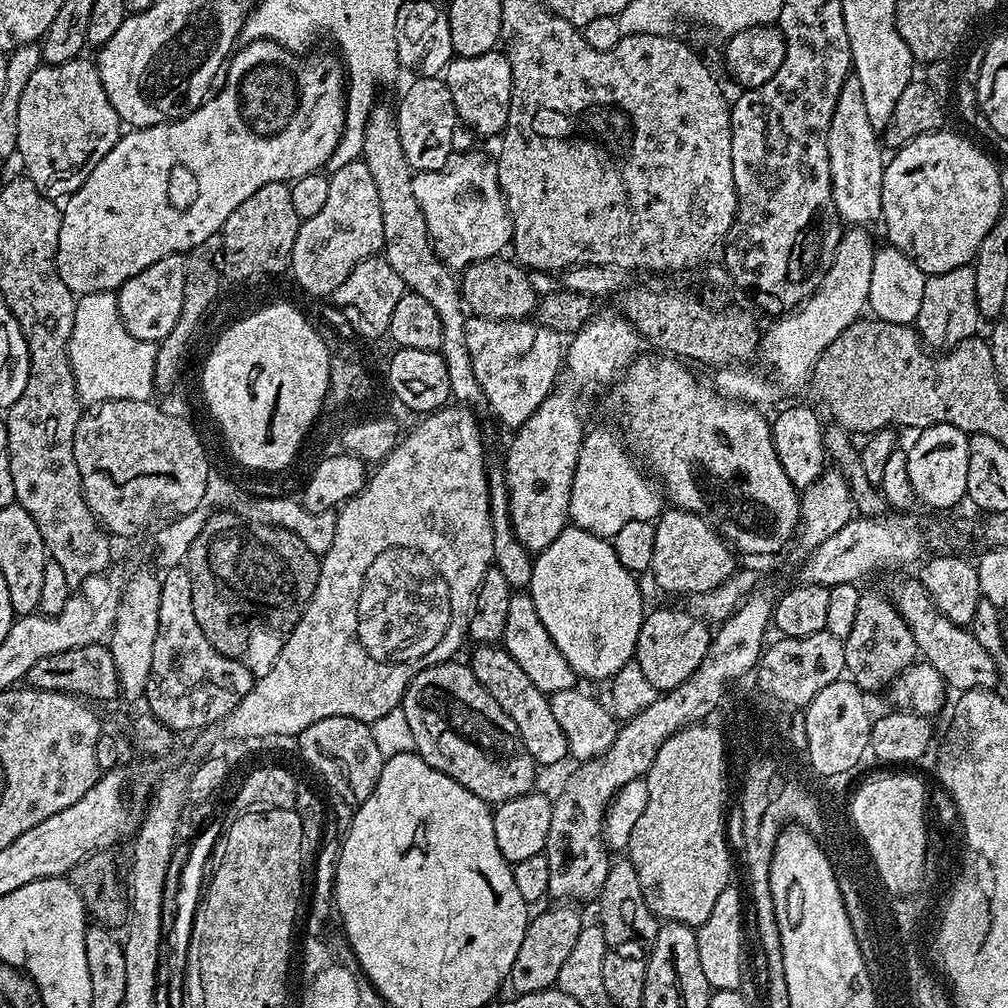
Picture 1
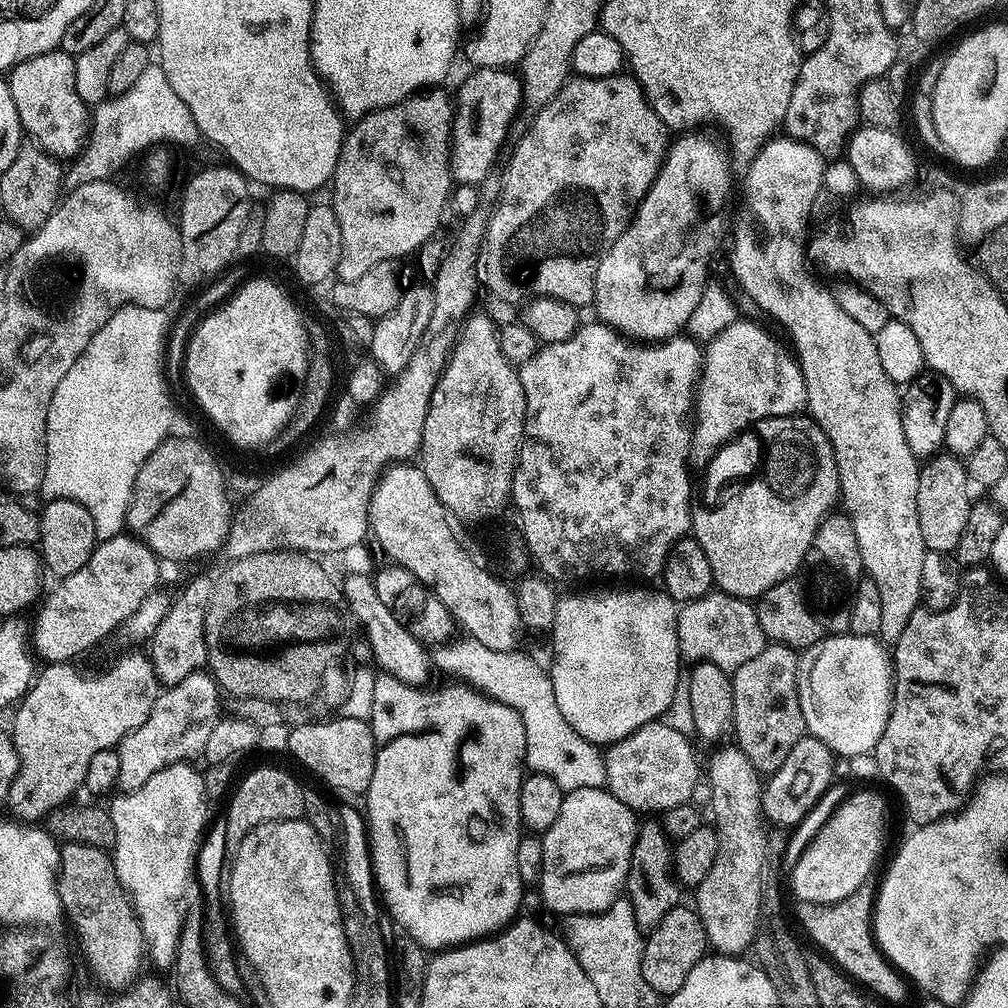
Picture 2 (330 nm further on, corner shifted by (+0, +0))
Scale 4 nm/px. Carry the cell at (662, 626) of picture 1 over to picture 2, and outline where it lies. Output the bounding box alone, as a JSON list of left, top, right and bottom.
[676,590,766,674]

